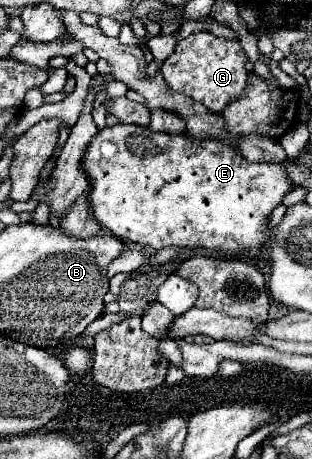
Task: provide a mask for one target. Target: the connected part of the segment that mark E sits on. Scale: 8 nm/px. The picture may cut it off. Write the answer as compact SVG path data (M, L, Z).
M115 125L99 131L83 153L81 169L93 185L87 199L95 221L117 239L133 241L155 251L177 245L189 249L203 247L225 255L243 251L255 253L269 239L269 213L281 203L283 195L293 189L293 183L279 165L247 163L229 143L219 139L195 143L189 135L151 133L149 127L139 125Z

